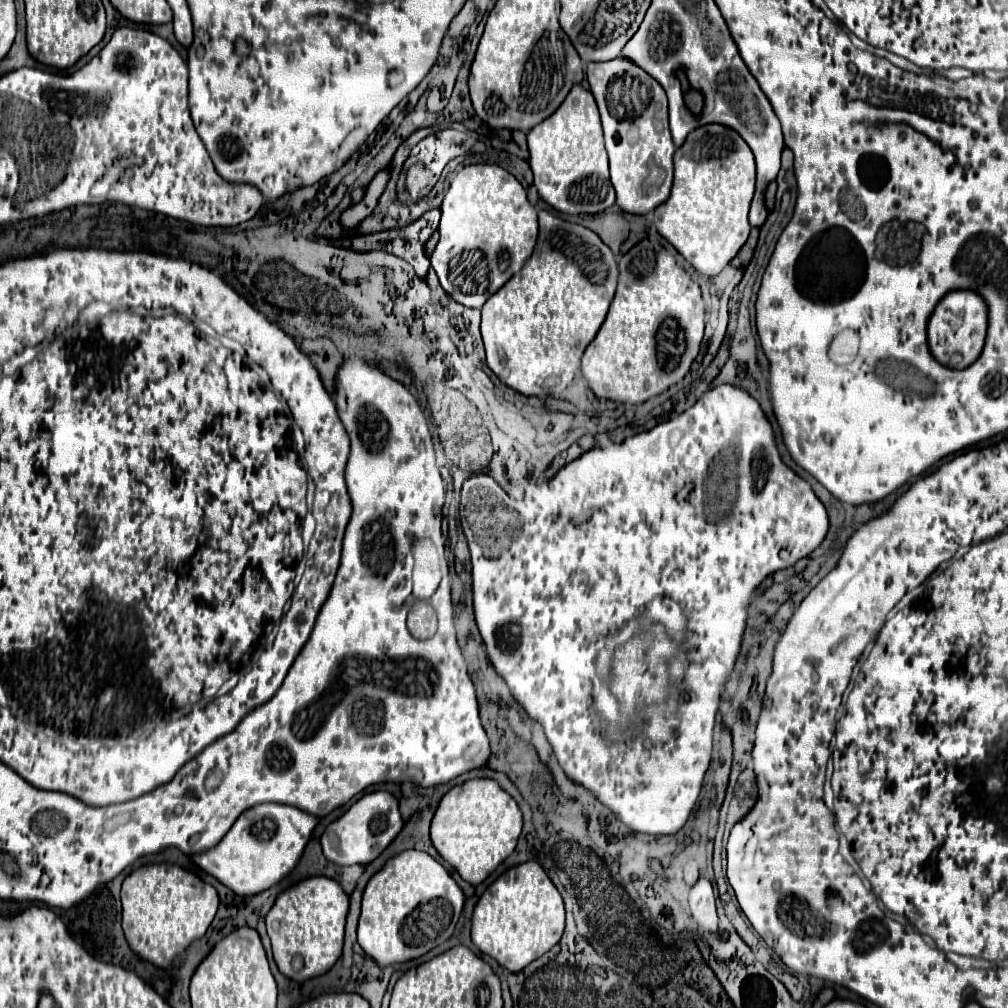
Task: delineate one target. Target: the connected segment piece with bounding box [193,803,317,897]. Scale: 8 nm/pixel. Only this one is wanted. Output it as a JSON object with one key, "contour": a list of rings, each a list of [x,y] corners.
{"contour":[[[279,803],[255,805],[239,815],[235,825],[217,847],[201,855],[193,855],[193,861],[237,895],[257,895],[279,883],[289,871],[295,869],[315,825],[317,817],[297,807]]]}

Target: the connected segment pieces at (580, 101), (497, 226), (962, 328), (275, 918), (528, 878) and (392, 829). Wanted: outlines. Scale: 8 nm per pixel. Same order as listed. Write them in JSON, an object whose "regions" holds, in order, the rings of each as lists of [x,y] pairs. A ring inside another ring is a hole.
{"regions":[[[[575,85],[565,103],[543,123],[527,133],[529,165],[535,175],[535,187],[543,201],[569,215],[601,213],[615,203],[615,189],[609,181],[607,151],[599,111],[591,91]]],[[[467,165],[463,167],[441,205],[441,223],[439,223],[439,243],[431,255],[431,267],[435,269],[441,287],[461,305],[481,309],[483,303],[509,281],[515,273],[521,271],[523,263],[531,257],[537,241],[537,209],[529,203],[527,191],[523,185],[499,165]]],[[[955,289],[949,291],[935,307],[929,323],[927,323],[927,341],[931,355],[945,367],[951,369],[965,369],[975,363],[983,351],[985,337],[987,337],[987,303],[985,299],[971,289]]],[[[309,877],[283,891],[265,917],[279,971],[297,983],[327,973],[341,957],[347,911],[349,897],[341,885],[329,877]]],[[[527,861],[509,868],[479,897],[471,917],[471,939],[481,953],[517,973],[557,945],[563,927],[565,907],[561,893],[539,863]]],[[[387,791],[367,793],[357,803],[353,803],[343,817],[333,821],[325,829],[325,833],[321,835],[323,855],[337,865],[367,865],[383,853],[383,849],[397,837],[401,829],[403,821],[399,821],[397,799]]]]}

